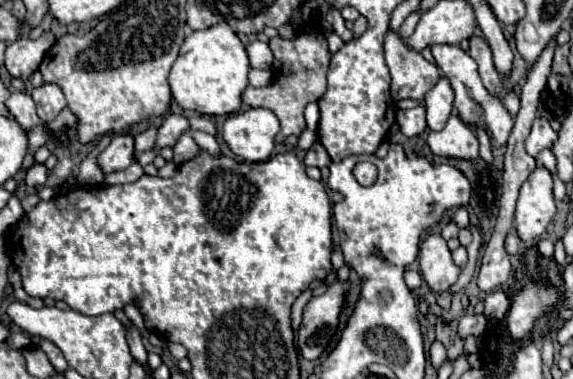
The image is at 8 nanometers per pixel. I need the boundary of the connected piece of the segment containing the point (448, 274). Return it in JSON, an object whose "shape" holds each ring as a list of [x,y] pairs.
{"shape":[[[430,235],[422,245],[420,245],[420,273],[424,281],[428,283],[430,291],[442,293],[446,291],[460,275],[462,269],[456,269],[448,245],[440,235]]]}

